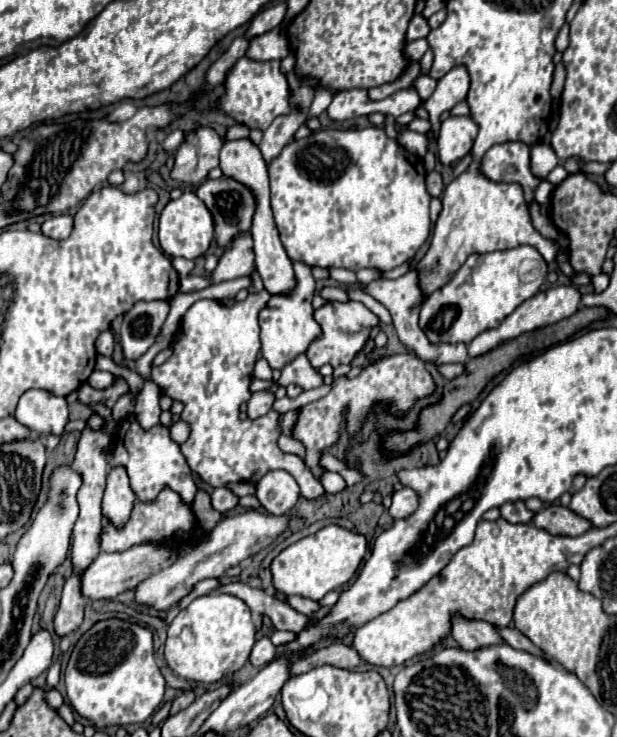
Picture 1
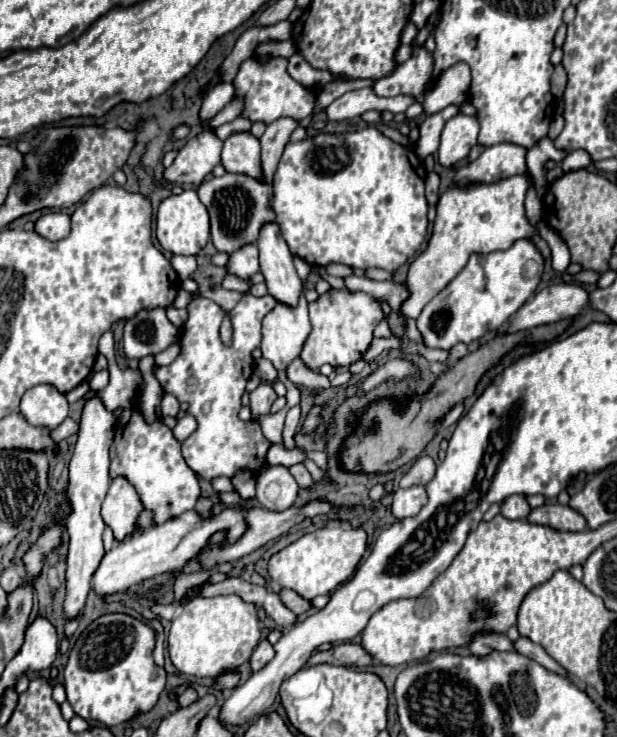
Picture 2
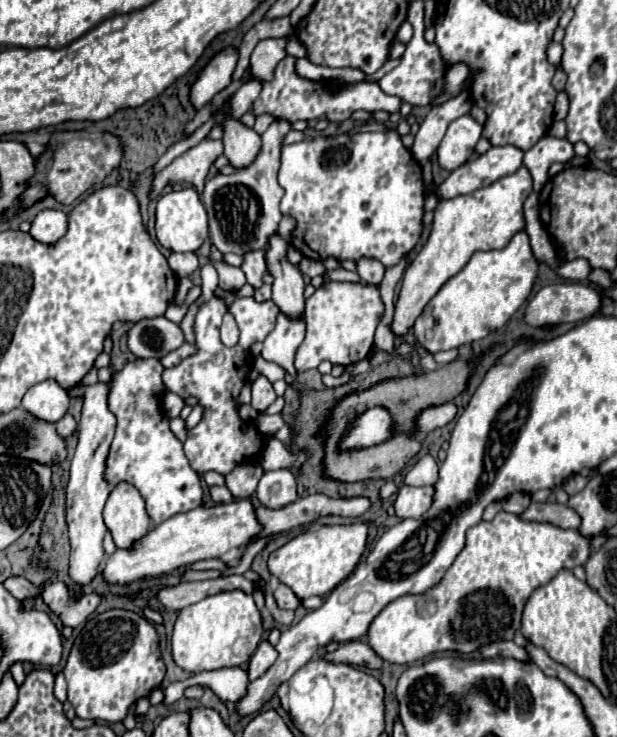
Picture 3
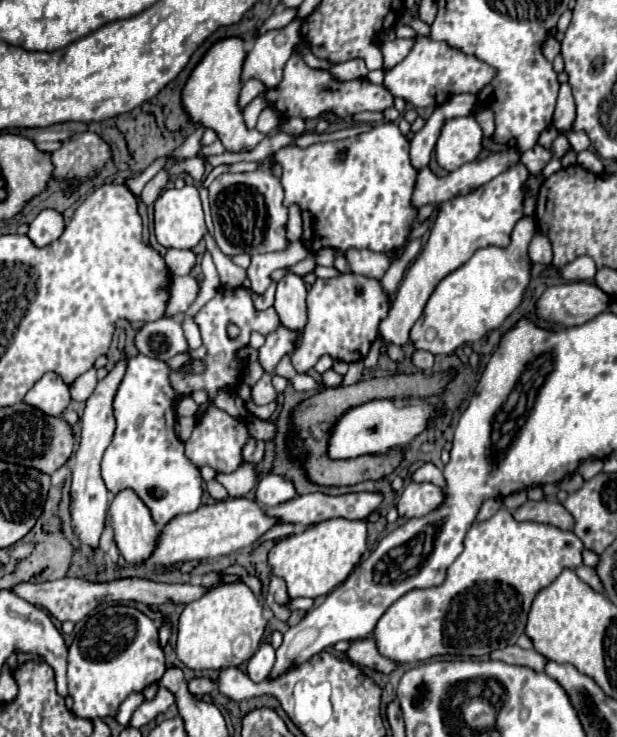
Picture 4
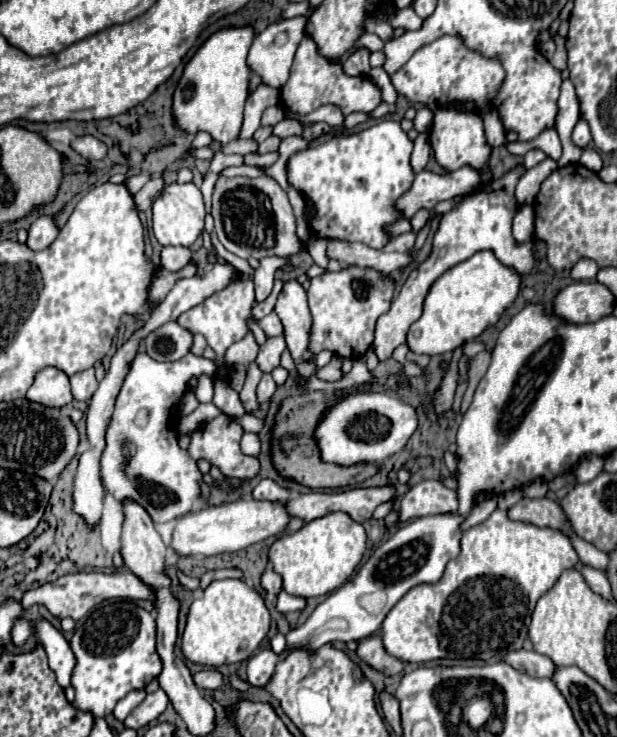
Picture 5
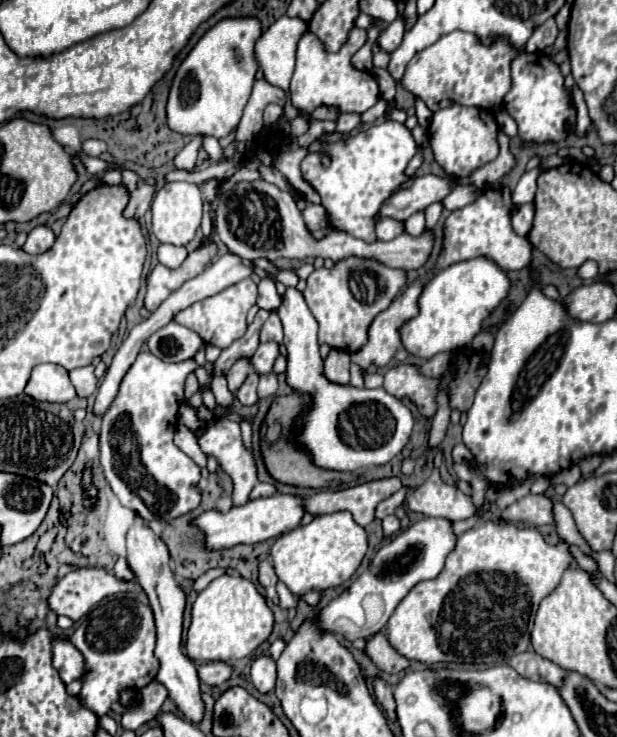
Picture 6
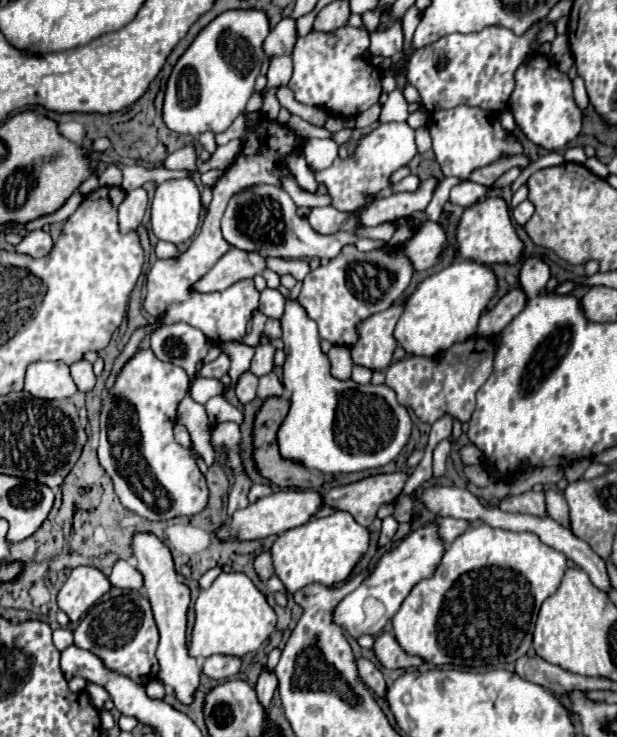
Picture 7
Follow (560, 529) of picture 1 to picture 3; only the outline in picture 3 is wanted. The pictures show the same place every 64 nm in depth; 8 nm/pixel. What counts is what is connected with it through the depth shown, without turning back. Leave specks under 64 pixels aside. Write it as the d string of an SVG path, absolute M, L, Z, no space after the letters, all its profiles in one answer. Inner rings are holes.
M530 502L530 506L520 514L520 518L534 522L548 522L560 528L580 526L580 516L566 504L558 504L558 502Z

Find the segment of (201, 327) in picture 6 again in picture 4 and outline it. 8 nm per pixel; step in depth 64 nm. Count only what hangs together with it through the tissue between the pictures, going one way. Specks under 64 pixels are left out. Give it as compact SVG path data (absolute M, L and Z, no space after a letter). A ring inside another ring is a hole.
M238 286L238 288L220 288L216 292L216 296L200 308L200 312L194 316L194 322L200 328L202 334L202 342L208 348L208 356L206 356L206 372L204 374L172 374L170 382L174 386L174 390L182 396L182 394L192 394L194 390L208 390L210 398L216 396L216 392L220 388L228 388L228 390L236 390L238 386L238 378L240 378L240 368L242 364L238 364L238 360L234 358L234 352L242 346L248 344L250 340L250 332L258 330L264 336L275 331L280 326L280 320L274 307L273 310L256 312L254 304L252 304L252 296L250 290L246 286ZM234 324L240 328L240 334L236 338L228 336L228 326Z

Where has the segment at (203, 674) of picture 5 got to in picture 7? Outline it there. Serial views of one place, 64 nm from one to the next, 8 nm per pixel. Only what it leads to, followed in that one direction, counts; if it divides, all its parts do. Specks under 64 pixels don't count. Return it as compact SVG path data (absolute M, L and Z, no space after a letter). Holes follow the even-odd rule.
M214 654L212 658L206 658L202 670L204 670L206 676L210 676L214 680L228 680L230 676L238 674L240 666L242 666L242 658Z

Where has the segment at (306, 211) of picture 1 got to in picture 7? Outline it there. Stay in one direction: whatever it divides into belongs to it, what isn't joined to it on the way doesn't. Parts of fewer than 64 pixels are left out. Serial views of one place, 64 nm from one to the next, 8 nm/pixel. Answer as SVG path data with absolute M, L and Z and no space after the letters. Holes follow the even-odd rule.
M388 122L380 124L374 132L370 132L354 152L354 158L340 160L336 158L334 164L322 172L316 172L316 180L320 184L326 184L330 196L334 198L332 206L342 210L342 212L354 212L360 206L368 204L370 198L384 190L382 186L382 176L390 176L394 170L400 166L406 166L416 154L416 144L414 144L414 128L408 126L408 122Z

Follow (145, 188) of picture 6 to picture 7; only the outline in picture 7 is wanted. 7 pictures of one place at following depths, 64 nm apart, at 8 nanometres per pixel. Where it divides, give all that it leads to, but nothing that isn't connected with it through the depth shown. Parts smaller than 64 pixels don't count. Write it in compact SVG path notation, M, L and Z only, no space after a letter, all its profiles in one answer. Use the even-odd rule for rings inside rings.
M136 188L136 190L128 192L124 202L118 208L120 232L136 232L144 218L146 206L148 206L148 194L144 188Z

